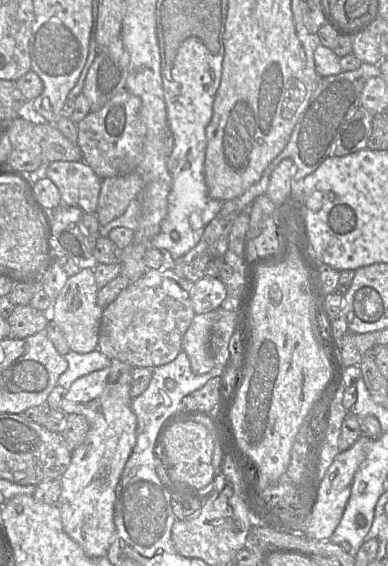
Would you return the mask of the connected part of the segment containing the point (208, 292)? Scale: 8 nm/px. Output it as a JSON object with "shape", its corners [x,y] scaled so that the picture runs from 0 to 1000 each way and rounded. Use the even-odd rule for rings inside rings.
{"shape":[[[528,488],[503,498],[490,528],[503,555],[523,555],[567,544],[585,525],[580,504],[564,491]]]}

